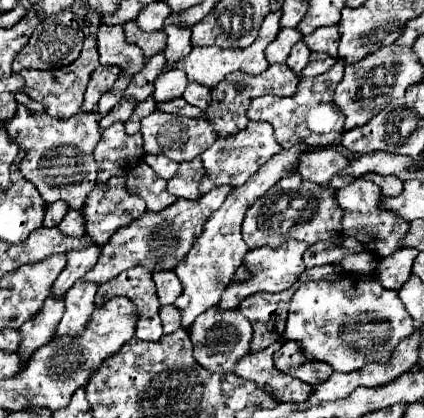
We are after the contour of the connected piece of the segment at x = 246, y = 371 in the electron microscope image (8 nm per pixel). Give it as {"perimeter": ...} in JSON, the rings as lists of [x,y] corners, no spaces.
{"perimeter":[[[279,341],[259,353],[249,353],[239,361],[235,375],[255,381],[277,401],[307,401],[307,397],[313,393],[313,385],[307,385],[305,381],[299,381],[287,373],[279,373],[273,365],[273,353],[277,349]]]}

